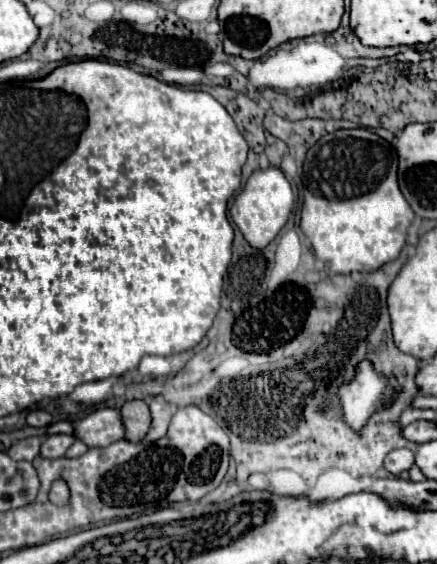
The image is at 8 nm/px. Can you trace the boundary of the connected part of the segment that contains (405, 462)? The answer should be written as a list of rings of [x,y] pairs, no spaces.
[[[394,449],[384,459],[384,469],[392,475],[398,475],[402,471],[408,471],[412,463],[414,463],[414,453],[410,449]]]

